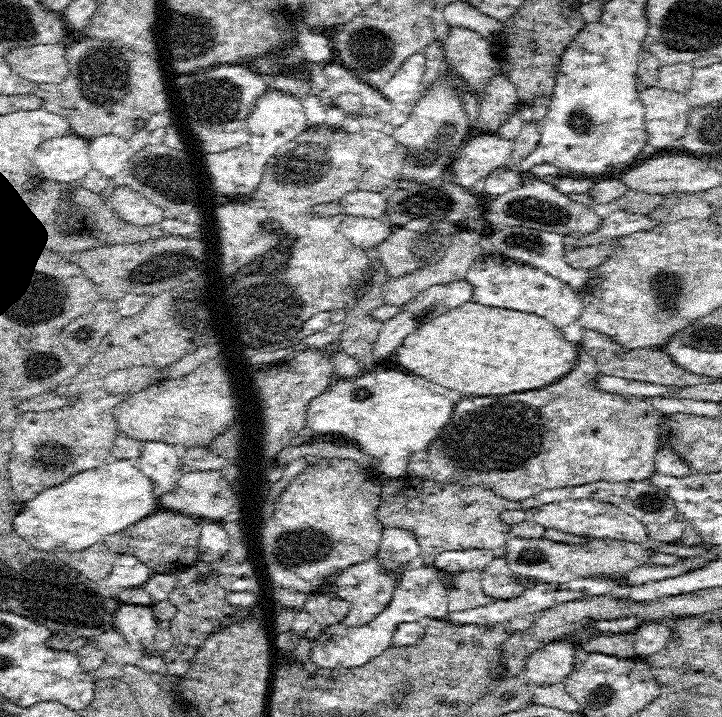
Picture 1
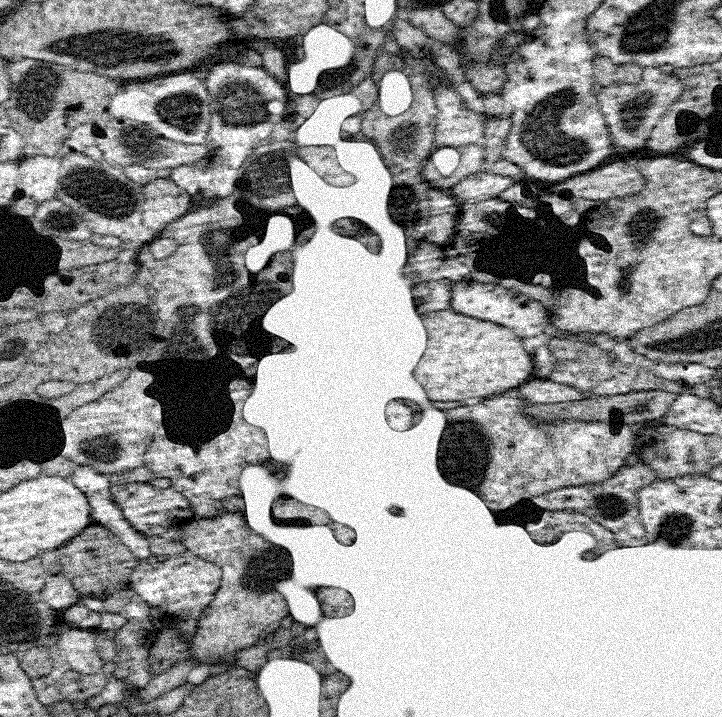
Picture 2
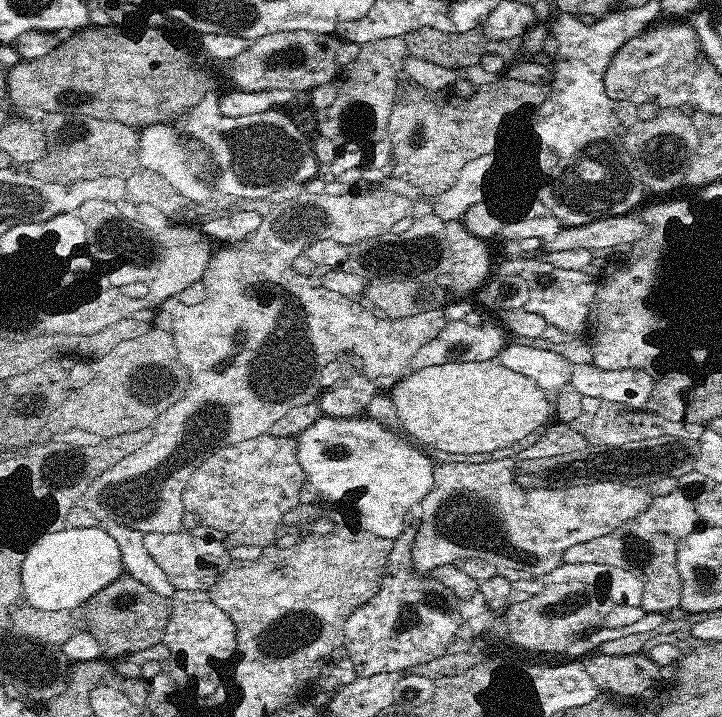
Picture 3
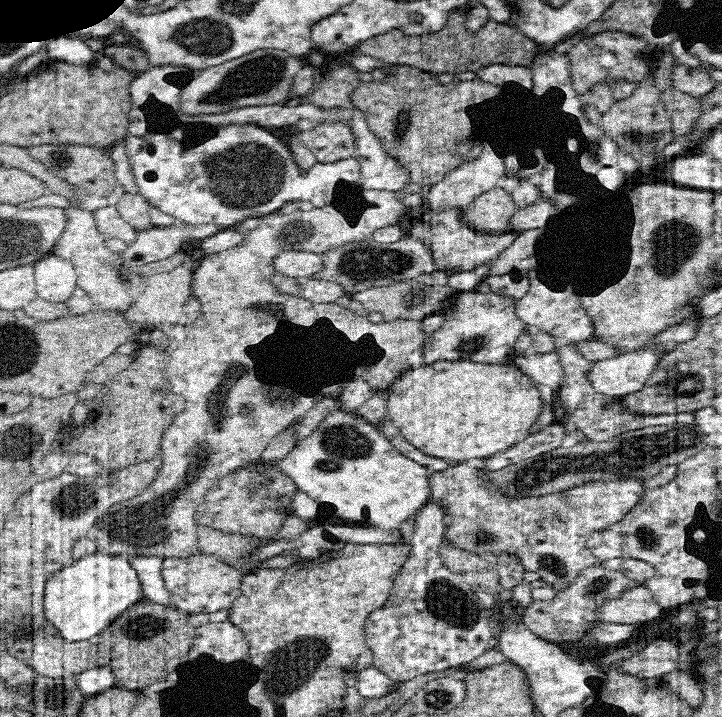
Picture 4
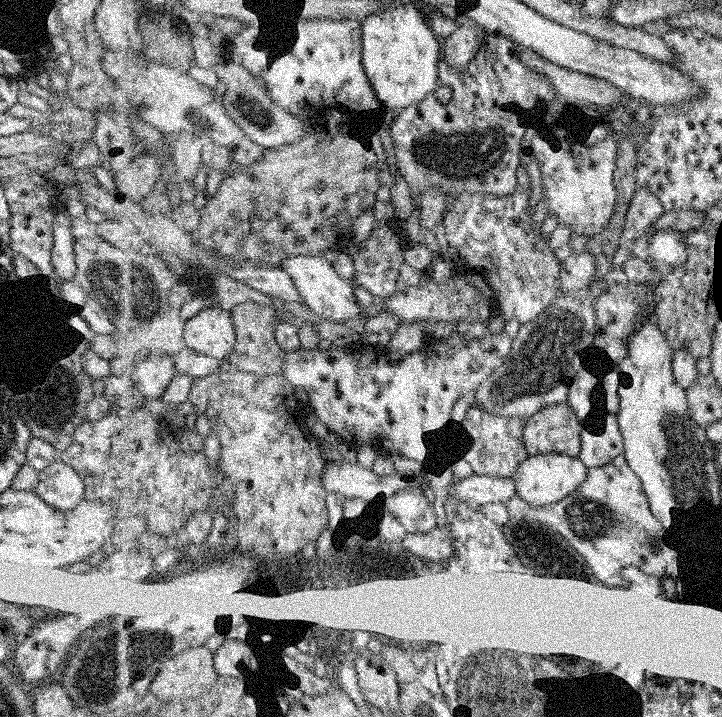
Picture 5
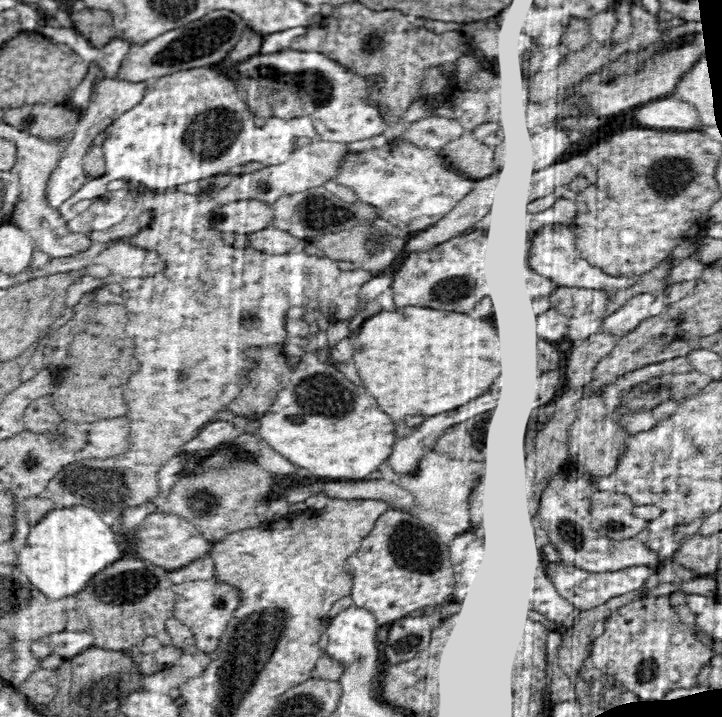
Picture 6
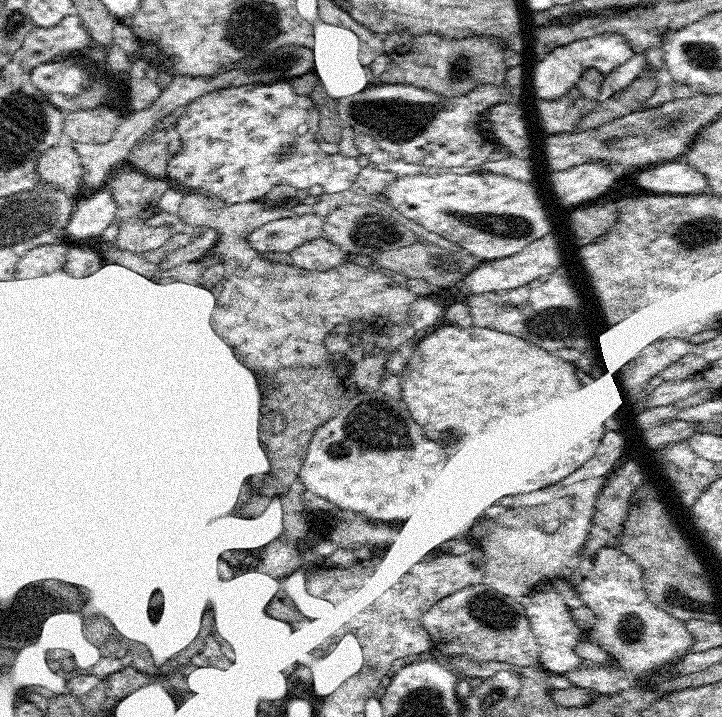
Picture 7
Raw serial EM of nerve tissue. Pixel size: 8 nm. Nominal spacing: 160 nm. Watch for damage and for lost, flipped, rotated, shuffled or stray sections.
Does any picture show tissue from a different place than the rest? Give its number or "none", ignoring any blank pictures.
5

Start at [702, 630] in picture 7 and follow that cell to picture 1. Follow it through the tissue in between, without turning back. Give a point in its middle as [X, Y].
[649, 504]

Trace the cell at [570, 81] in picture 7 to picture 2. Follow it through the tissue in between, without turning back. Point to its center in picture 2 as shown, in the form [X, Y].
[660, 14]

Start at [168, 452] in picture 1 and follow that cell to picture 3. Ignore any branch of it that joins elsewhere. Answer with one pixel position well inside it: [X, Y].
[137, 562]

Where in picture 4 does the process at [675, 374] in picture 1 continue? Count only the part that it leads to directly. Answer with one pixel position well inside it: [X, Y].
[601, 416]

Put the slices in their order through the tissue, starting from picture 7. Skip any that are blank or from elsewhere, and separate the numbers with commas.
7, 6, 4, 3, 2, 1

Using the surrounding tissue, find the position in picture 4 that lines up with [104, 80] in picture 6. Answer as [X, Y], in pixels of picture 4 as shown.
[133, 118]

